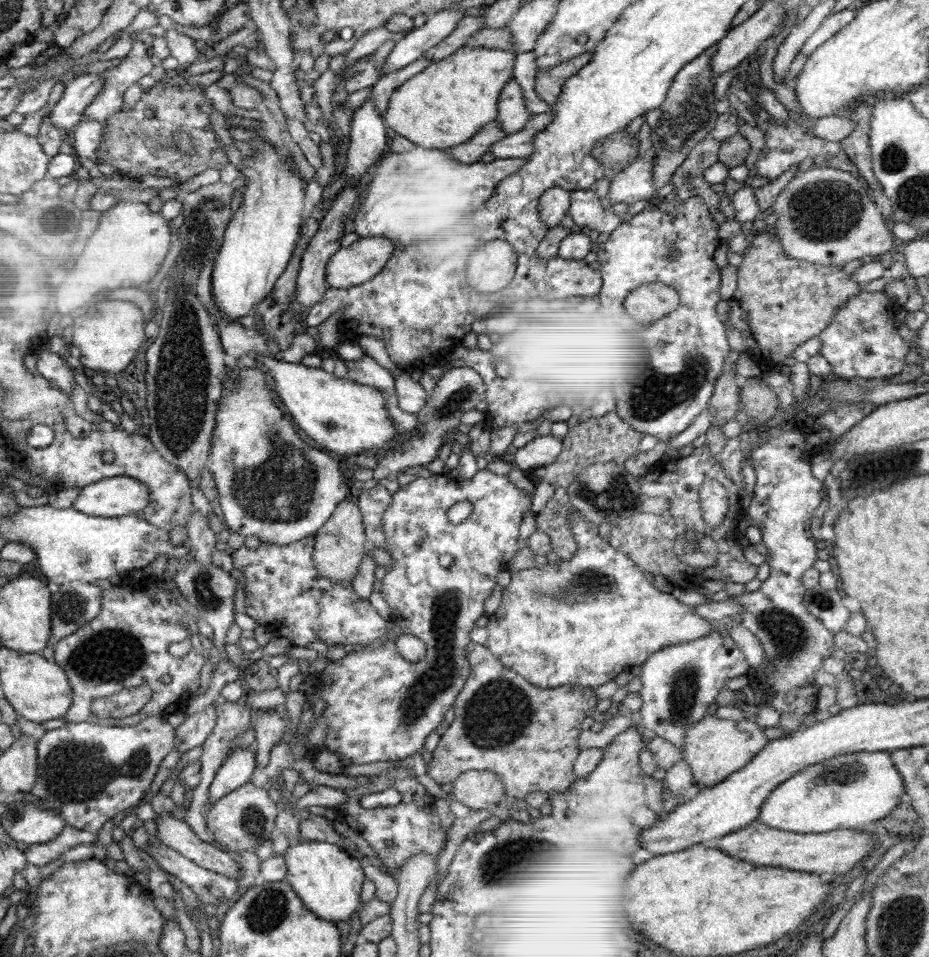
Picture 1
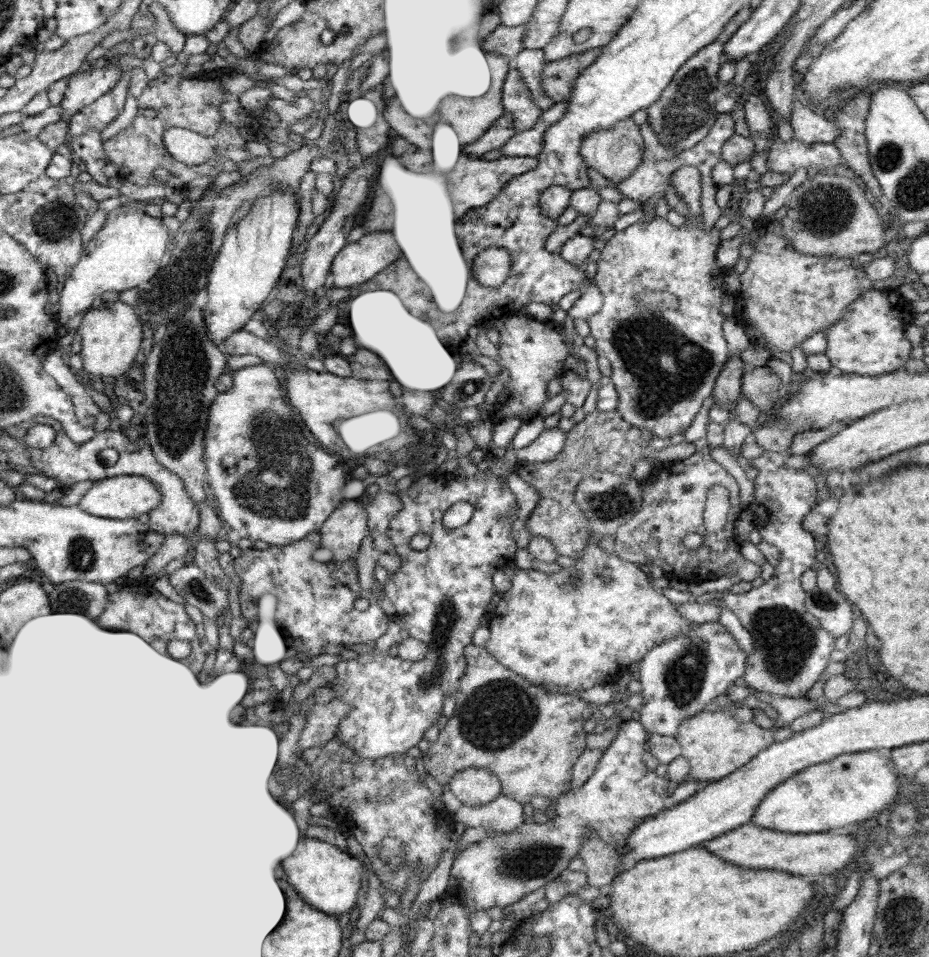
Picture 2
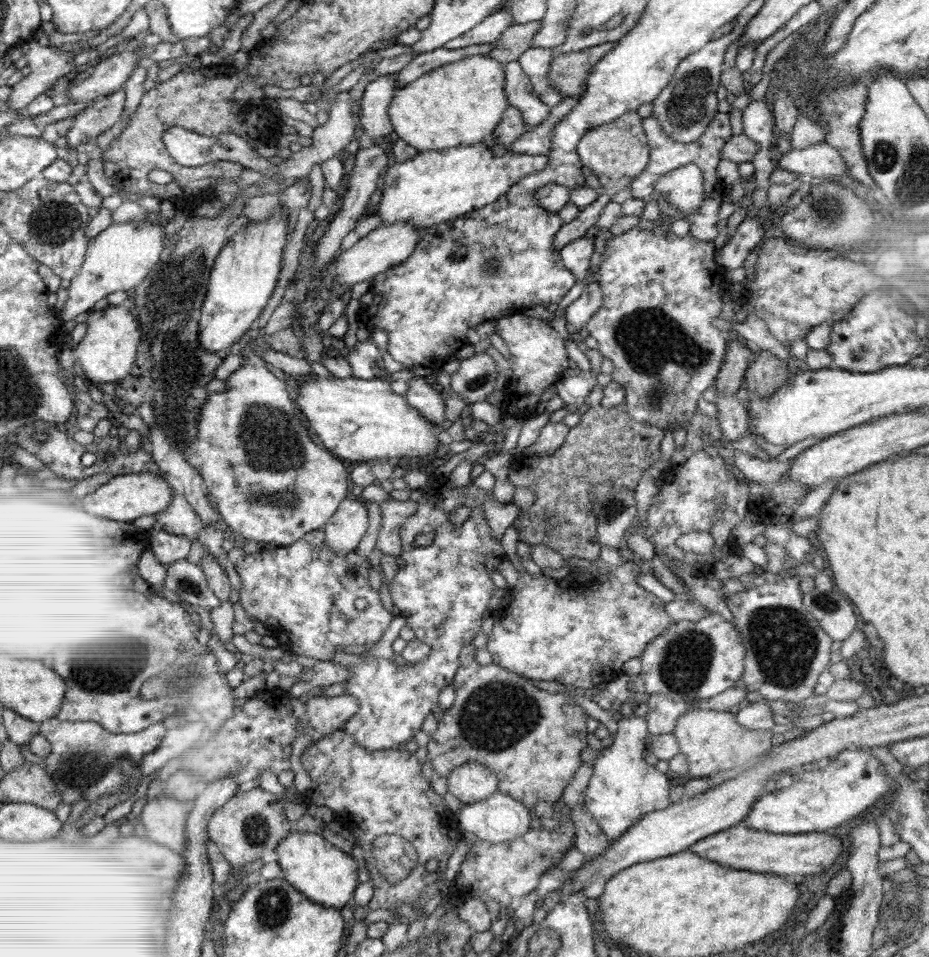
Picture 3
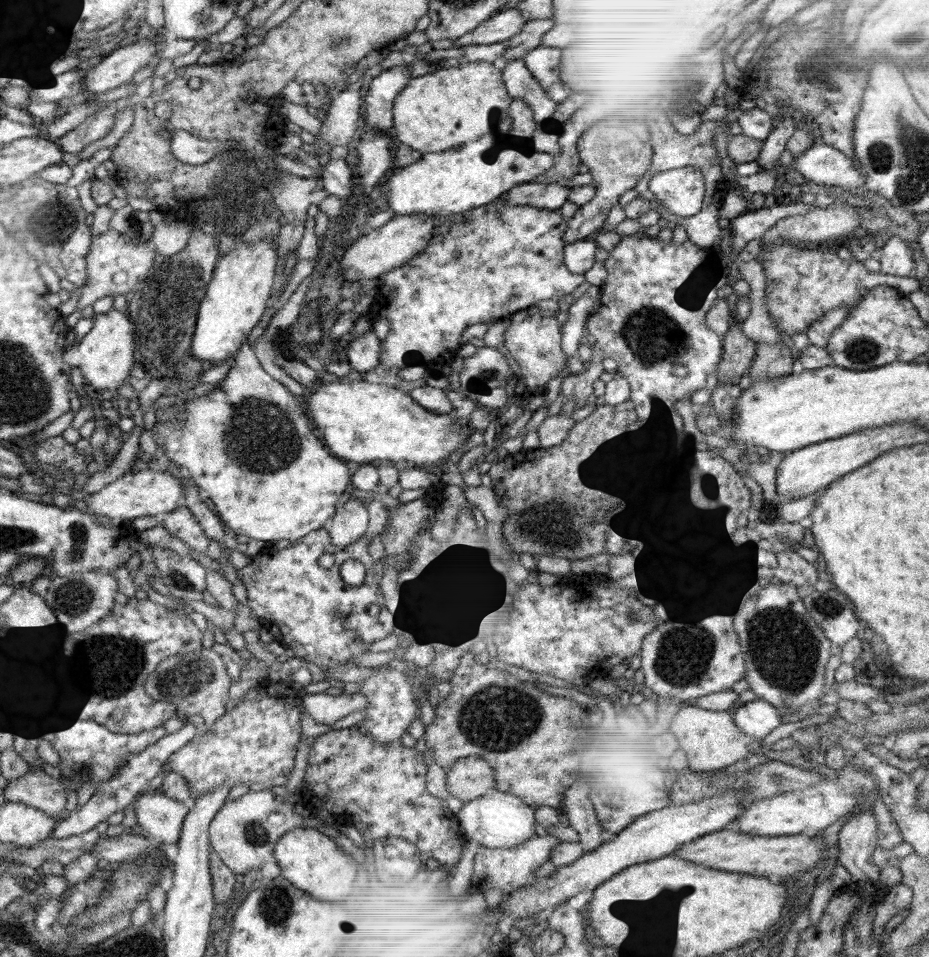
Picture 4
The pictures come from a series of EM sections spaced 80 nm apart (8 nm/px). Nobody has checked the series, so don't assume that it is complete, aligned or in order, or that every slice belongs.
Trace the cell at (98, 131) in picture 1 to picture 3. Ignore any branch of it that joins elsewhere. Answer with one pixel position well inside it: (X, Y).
(102, 184)

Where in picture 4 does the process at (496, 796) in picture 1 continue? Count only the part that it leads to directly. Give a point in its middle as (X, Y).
(471, 779)

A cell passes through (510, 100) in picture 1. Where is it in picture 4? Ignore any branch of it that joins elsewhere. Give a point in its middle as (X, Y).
(521, 83)

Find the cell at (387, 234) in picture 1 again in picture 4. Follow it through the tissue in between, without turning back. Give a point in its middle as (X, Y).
(442, 184)

